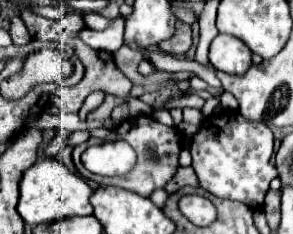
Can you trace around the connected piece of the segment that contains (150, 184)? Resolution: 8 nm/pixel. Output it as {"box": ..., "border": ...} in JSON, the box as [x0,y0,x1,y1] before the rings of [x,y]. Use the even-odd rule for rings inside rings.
{"box":[72,115,182,197],"border":[[[140,115],[140,117],[132,117],[132,119],[126,119],[124,123],[120,123],[120,137],[118,137],[118,139],[126,139],[126,141],[134,147],[134,151],[136,151],[136,155],[138,155],[136,165],[132,167],[130,175],[122,175],[122,177],[102,177],[102,175],[90,173],[90,171],[80,163],[80,155],[84,153],[84,149],[86,149],[88,145],[92,145],[90,141],[80,143],[78,147],[74,147],[72,157],[74,157],[74,165],[76,165],[78,173],[80,173],[82,177],[98,183],[98,185],[116,185],[116,187],[134,191],[134,193],[138,193],[138,195],[142,195],[142,197],[148,197],[156,187],[164,187],[164,185],[172,179],[172,175],[176,173],[176,169],[178,169],[178,155],[180,155],[180,151],[182,151],[178,129],[172,129],[172,127],[166,127],[166,125],[158,123],[154,117]]]}

